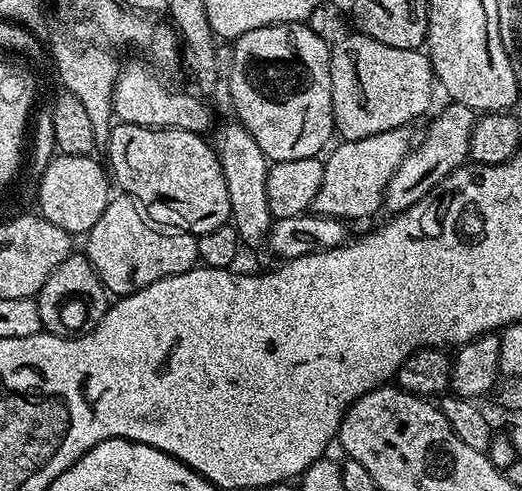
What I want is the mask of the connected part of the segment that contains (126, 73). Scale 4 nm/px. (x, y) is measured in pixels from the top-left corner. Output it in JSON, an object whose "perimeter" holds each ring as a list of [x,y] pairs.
{"perimeter":[[[123,63],[121,65],[118,81],[114,83],[115,117],[123,124],[135,124],[145,128],[188,130],[206,134],[206,131],[214,124],[214,116],[201,104],[202,100],[197,95],[189,96],[186,92],[177,92],[176,89],[169,88],[157,76],[159,73],[153,67],[143,64]]]}

